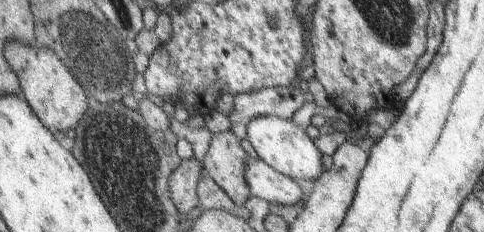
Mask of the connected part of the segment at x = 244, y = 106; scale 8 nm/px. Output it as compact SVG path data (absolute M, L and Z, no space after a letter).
M297 84L288 87L269 87L256 93L241 93L234 97L234 107L228 119L231 130L240 140L248 140L248 126L259 117L291 119L305 102L313 100L309 92L303 93Z

